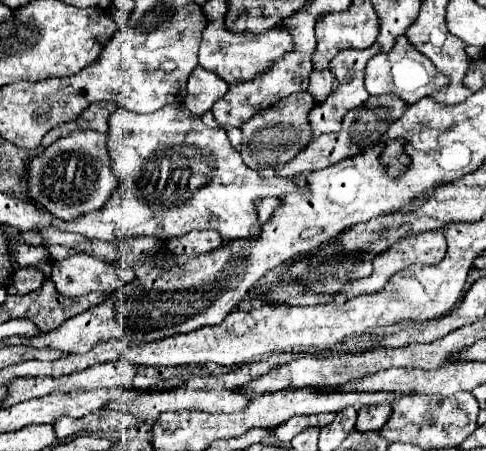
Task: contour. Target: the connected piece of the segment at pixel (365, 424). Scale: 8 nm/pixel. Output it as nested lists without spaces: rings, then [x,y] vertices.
[[[377,404],[377,406],[363,406],[357,412],[357,424],[355,430],[359,432],[369,432],[369,430],[379,430],[387,416],[391,416],[391,404]]]

